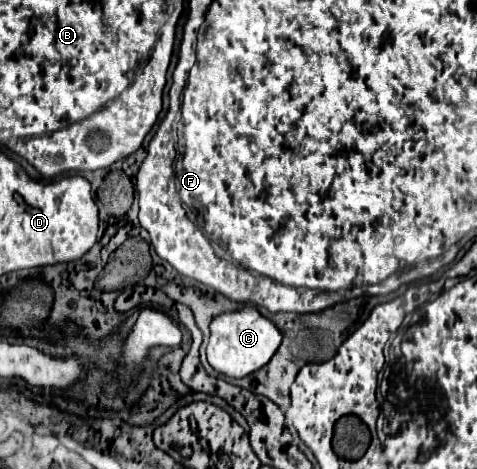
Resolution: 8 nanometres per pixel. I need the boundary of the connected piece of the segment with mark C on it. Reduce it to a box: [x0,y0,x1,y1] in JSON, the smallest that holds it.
[207,306,281,378]

